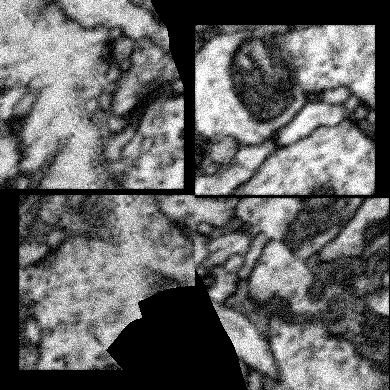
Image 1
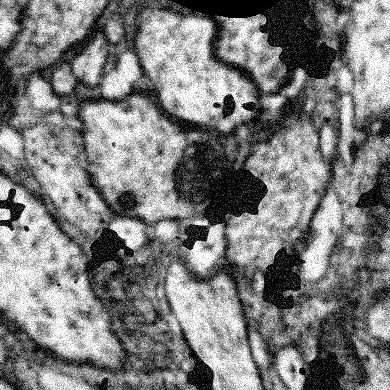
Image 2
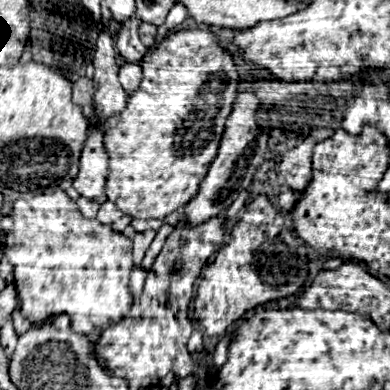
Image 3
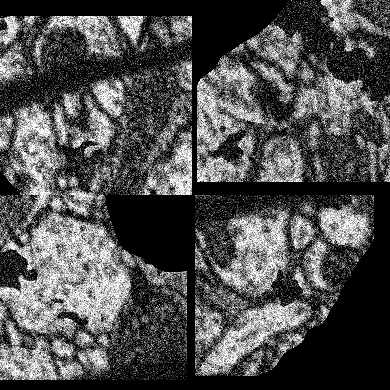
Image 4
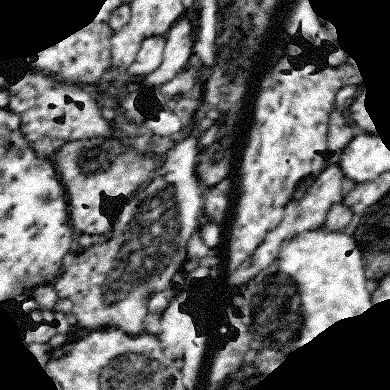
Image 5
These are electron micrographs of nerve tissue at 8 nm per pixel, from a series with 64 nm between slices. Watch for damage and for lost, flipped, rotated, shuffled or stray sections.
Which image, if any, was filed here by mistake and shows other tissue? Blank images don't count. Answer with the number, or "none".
2

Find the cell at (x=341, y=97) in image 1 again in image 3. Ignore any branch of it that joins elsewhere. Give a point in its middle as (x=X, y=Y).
(x=88, y=209)

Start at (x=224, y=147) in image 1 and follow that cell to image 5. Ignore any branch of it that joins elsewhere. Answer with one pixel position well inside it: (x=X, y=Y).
(x=338, y=219)

